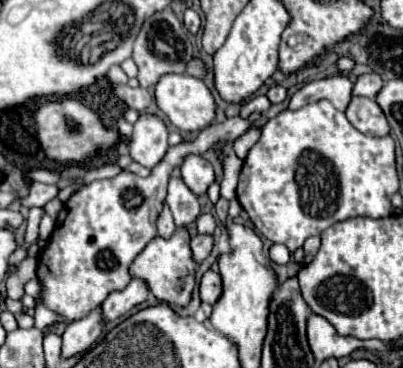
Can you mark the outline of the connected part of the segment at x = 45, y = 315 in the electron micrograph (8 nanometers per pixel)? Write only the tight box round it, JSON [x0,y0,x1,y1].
[35,306,65,330]

